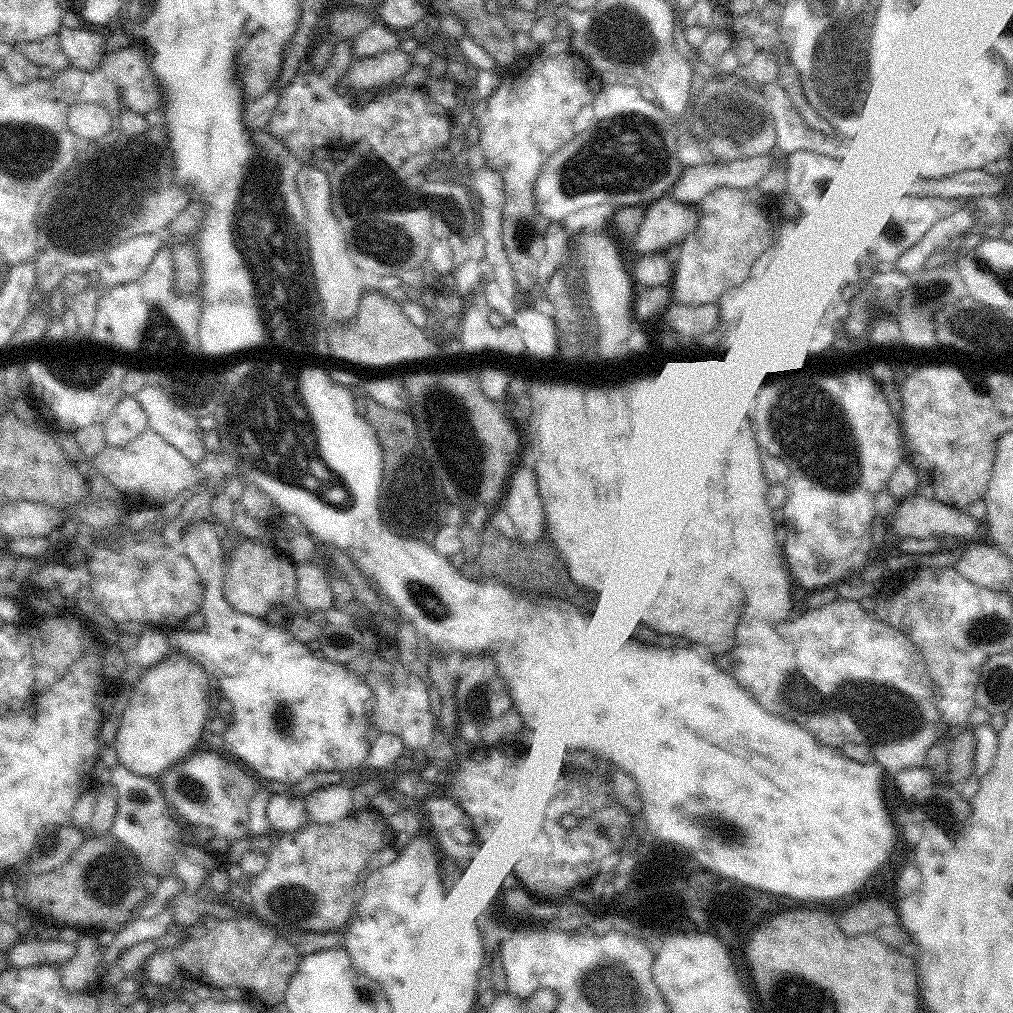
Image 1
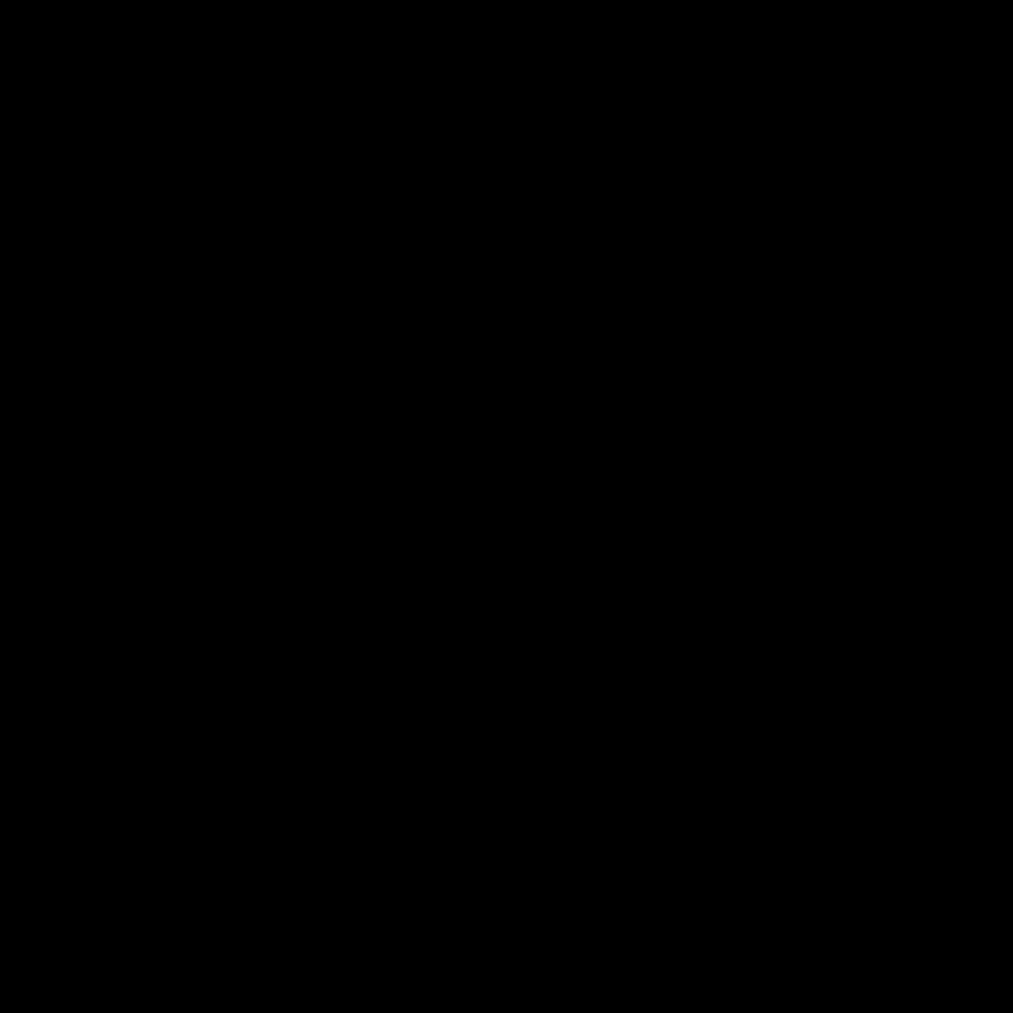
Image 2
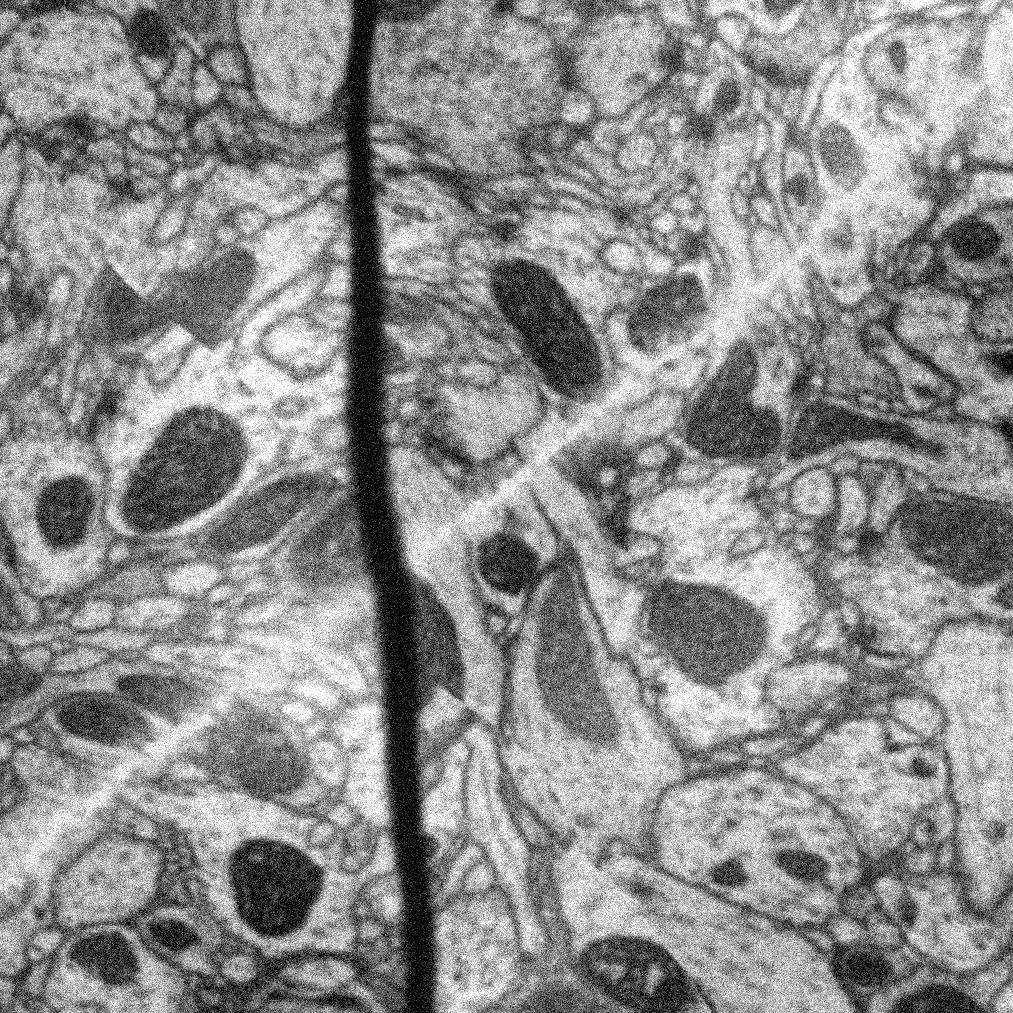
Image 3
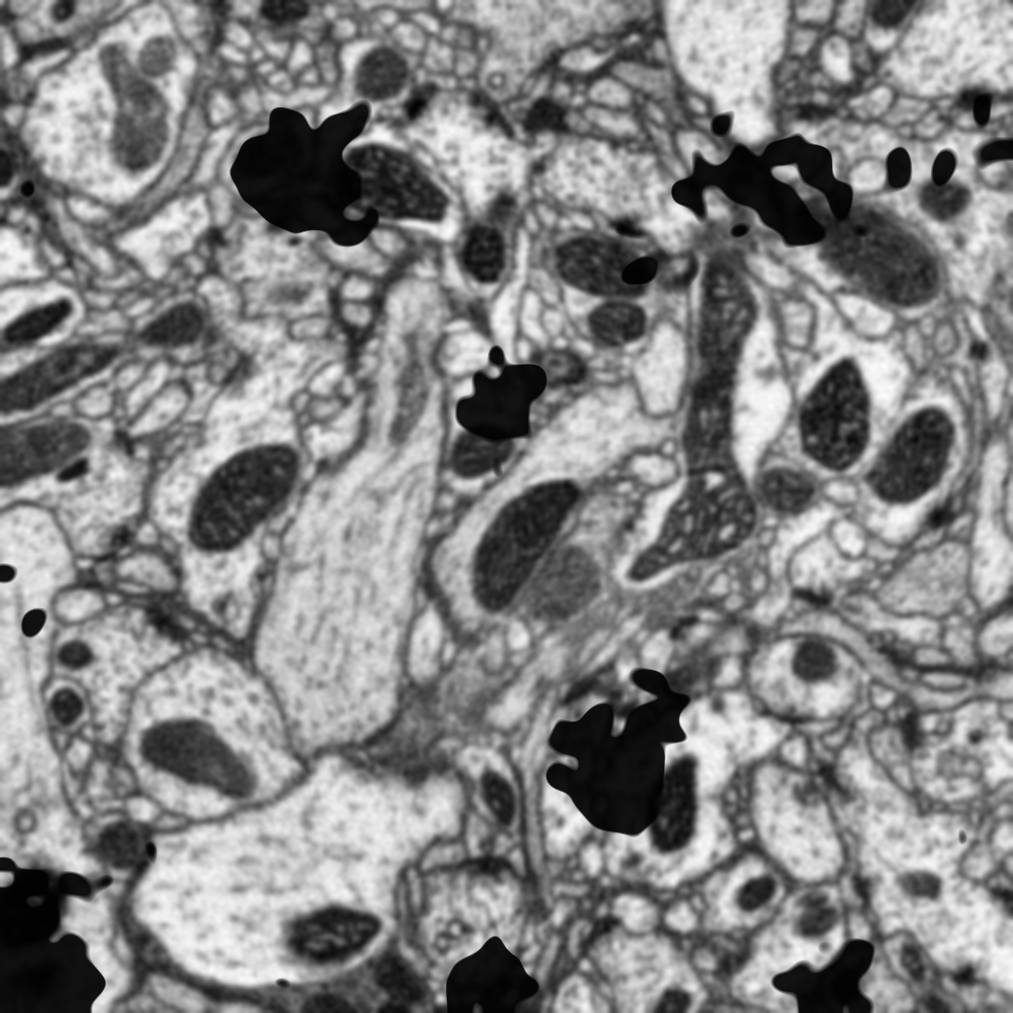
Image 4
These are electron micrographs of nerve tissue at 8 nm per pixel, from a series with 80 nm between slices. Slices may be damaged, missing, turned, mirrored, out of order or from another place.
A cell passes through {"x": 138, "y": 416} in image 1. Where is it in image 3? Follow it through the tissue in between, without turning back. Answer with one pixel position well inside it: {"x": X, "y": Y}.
{"x": 92, "y": 616}

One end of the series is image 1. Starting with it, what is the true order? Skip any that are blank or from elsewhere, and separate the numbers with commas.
1, 4, 3

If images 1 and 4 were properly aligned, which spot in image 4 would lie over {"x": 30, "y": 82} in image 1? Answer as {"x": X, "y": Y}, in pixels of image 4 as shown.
{"x": 923, "y": 137}

